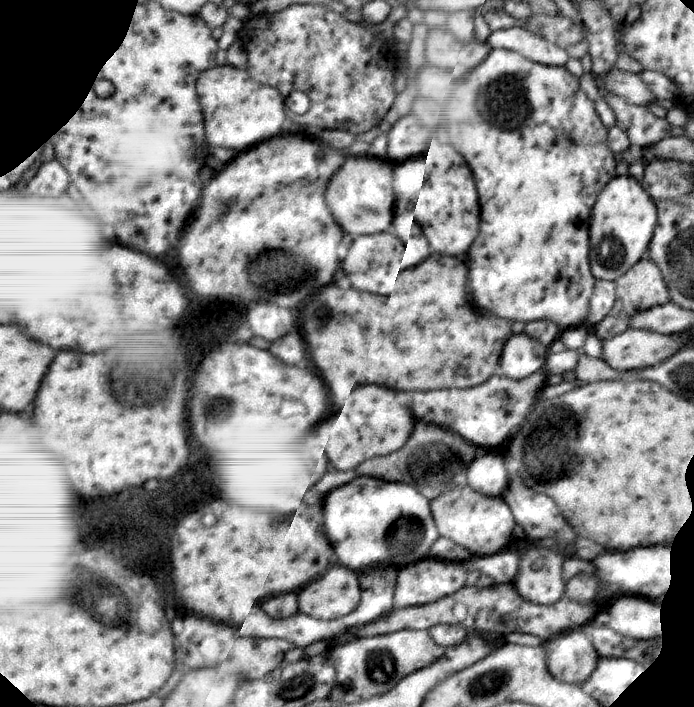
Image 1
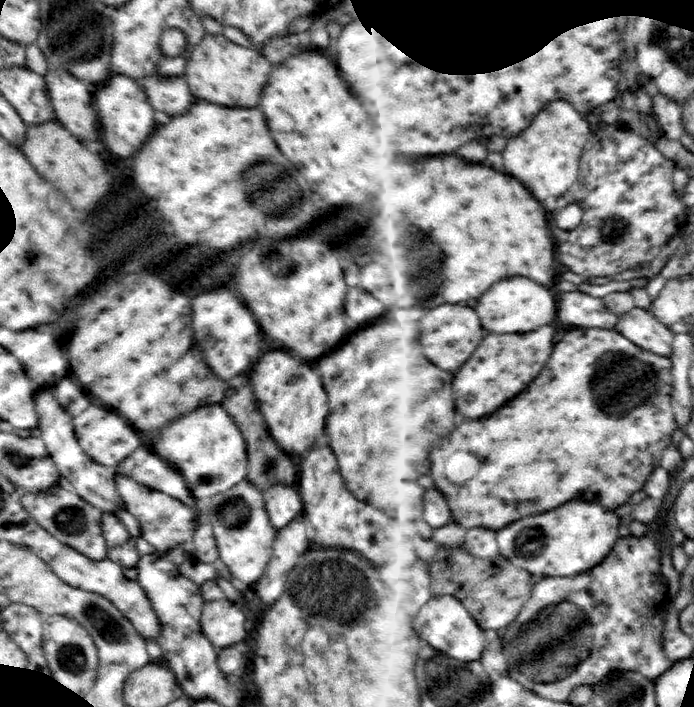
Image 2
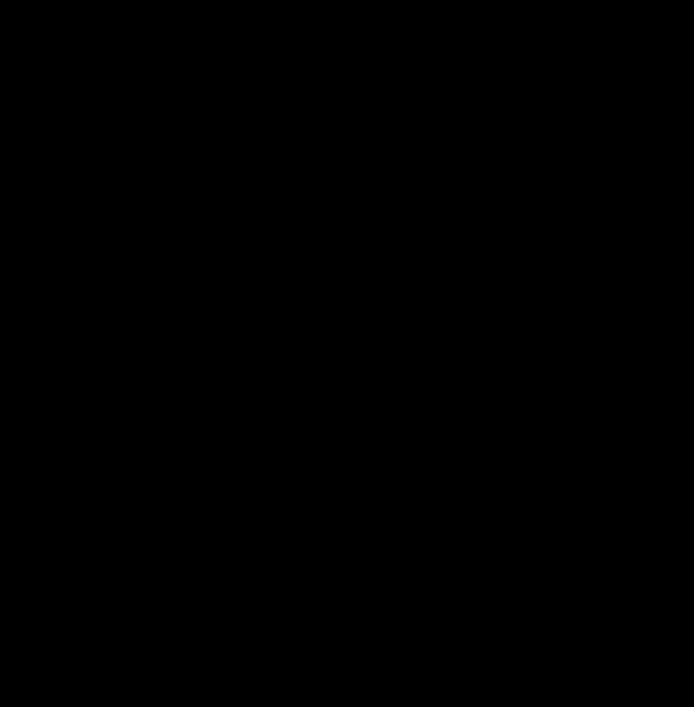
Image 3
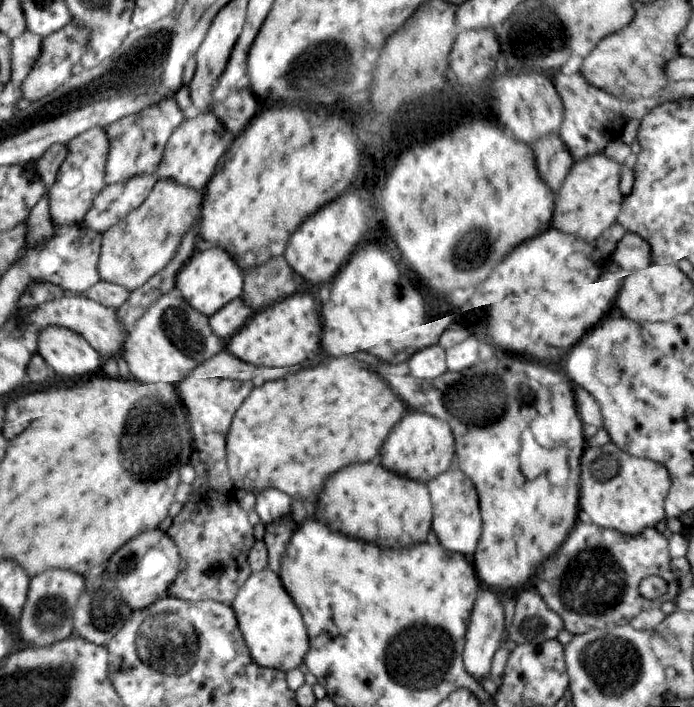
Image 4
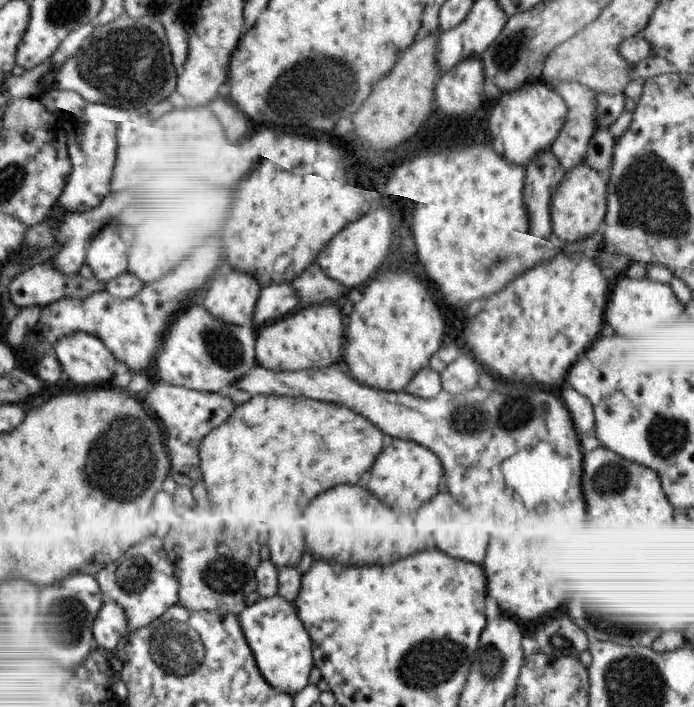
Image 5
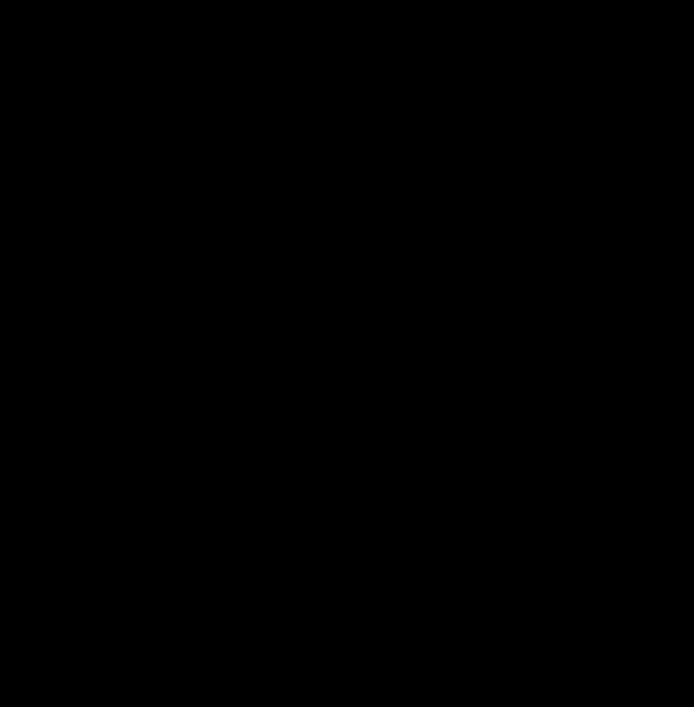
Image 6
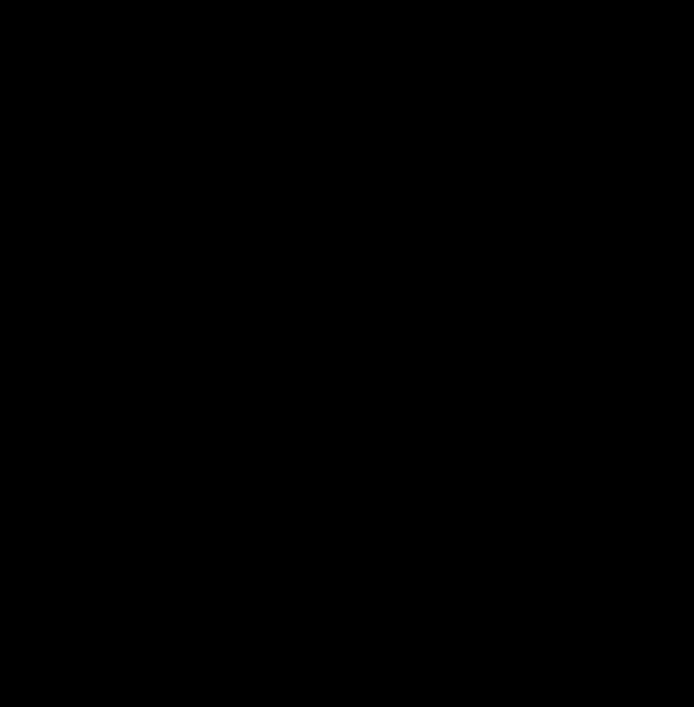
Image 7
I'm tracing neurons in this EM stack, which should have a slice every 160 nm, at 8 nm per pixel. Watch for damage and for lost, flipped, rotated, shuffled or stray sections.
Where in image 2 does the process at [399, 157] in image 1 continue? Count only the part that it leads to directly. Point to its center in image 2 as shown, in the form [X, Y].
[579, 309]

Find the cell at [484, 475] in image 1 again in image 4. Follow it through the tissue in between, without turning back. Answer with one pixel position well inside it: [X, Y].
[225, 324]

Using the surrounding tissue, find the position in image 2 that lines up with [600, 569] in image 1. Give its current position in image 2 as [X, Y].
[238, 679]

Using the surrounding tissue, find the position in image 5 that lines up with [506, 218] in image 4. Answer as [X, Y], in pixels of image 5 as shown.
[493, 211]

